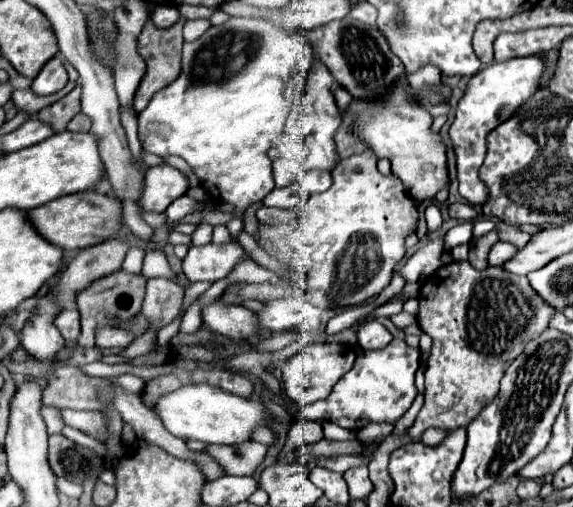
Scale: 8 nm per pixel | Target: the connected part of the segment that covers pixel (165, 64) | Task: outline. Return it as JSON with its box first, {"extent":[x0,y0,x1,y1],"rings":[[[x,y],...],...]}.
{"extent":[134,16,186,112],"rings":[[[182,16],[182,18],[180,18],[174,26],[170,26],[168,30],[158,30],[158,28],[154,28],[152,22],[148,20],[146,26],[144,26],[144,30],[142,30],[142,36],[138,36],[138,52],[140,52],[140,56],[146,60],[148,70],[146,70],[146,76],[142,78],[140,88],[138,88],[138,92],[136,92],[136,98],[134,98],[134,110],[136,110],[136,112],[142,112],[142,110],[148,106],[150,98],[152,98],[158,90],[166,88],[168,84],[172,84],[172,82],[180,76],[180,72],[182,72],[182,44],[184,44],[182,28],[184,28],[184,22],[186,22],[186,18]]]}

